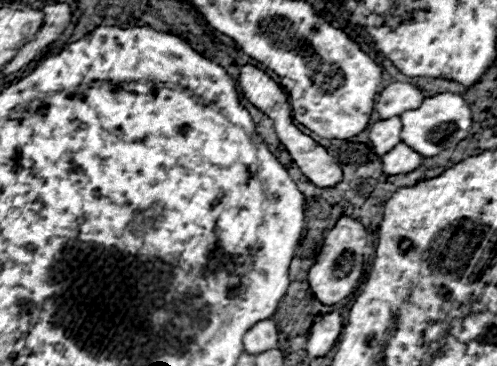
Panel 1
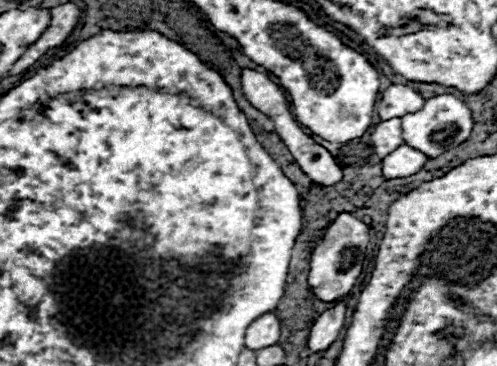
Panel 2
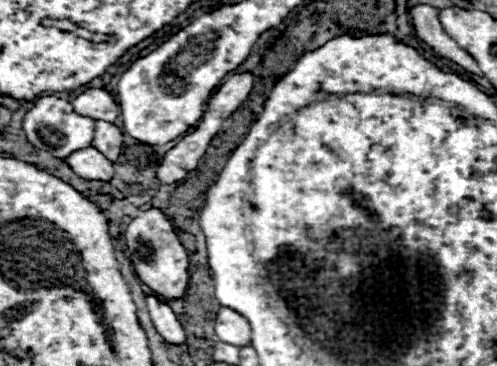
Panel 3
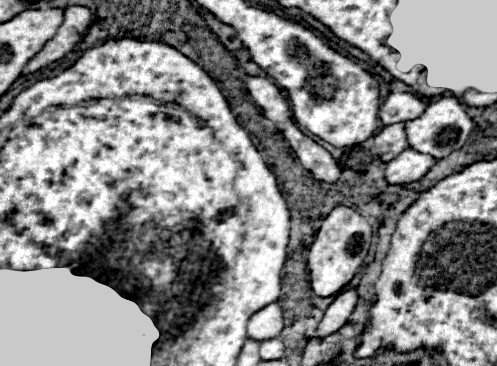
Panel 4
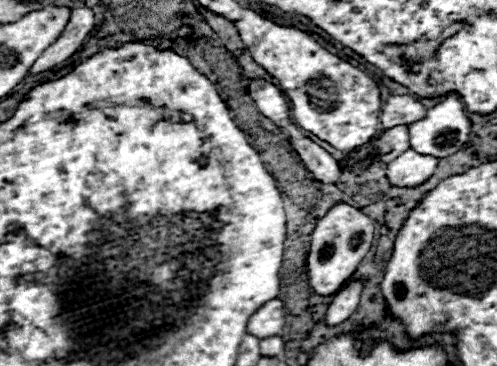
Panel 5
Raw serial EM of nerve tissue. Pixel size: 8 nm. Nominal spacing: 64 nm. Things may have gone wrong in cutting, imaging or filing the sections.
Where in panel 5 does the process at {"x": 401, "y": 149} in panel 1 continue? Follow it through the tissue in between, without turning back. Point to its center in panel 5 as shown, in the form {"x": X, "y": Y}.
{"x": 410, "y": 169}

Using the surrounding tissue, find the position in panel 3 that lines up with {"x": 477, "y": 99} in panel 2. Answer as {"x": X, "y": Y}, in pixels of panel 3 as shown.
{"x": 19, "y": 99}

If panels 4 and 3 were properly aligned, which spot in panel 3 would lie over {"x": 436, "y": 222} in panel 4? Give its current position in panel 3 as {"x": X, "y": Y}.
{"x": 60, "y": 222}

